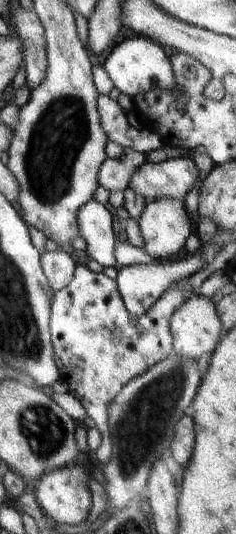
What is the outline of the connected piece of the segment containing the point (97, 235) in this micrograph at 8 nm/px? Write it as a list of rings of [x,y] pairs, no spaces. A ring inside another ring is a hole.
[[[94,198],[76,213],[79,236],[86,242],[85,254],[99,262],[101,266],[114,266],[116,264],[114,250],[117,245],[113,230],[114,215]]]

